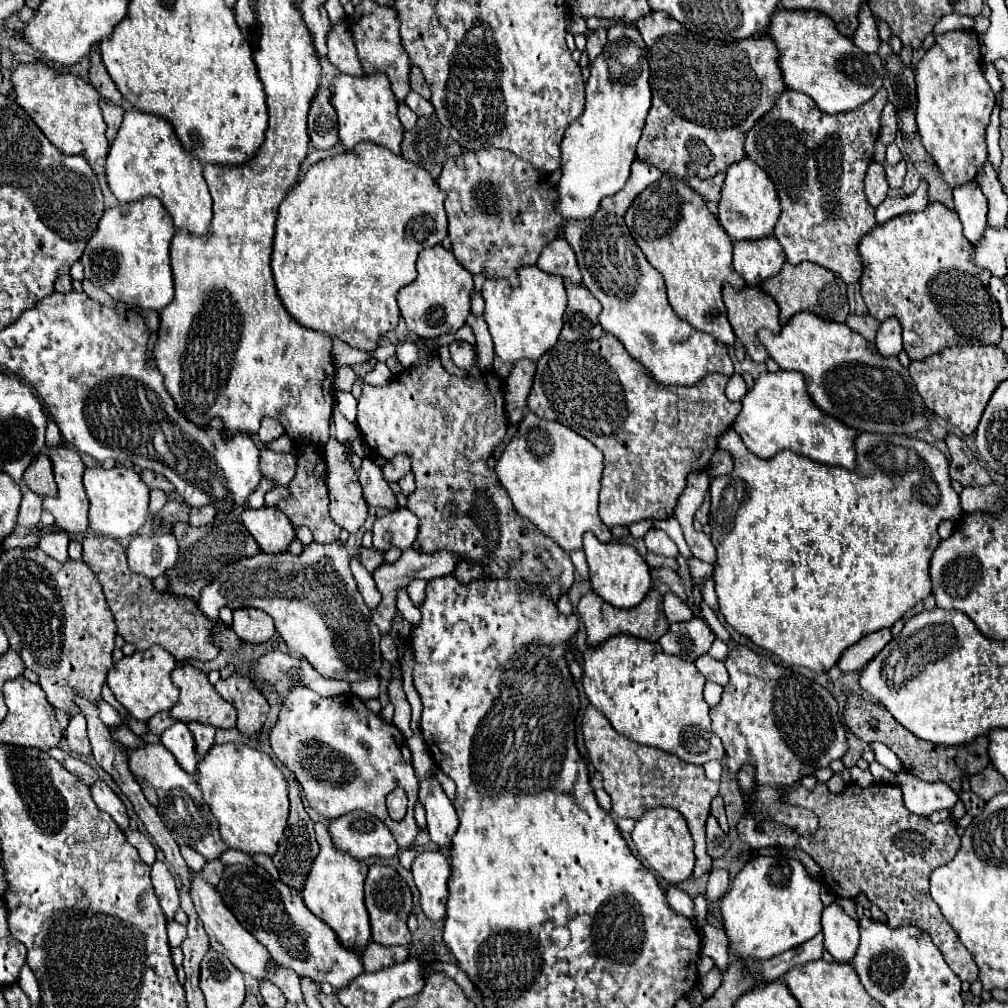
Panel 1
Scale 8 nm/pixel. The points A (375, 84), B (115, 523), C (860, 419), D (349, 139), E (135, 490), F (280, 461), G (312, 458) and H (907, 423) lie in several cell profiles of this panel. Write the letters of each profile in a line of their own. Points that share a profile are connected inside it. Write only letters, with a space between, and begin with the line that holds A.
A D
B E
C H
F
G

